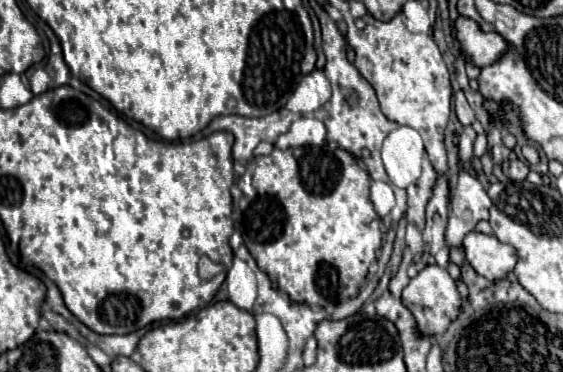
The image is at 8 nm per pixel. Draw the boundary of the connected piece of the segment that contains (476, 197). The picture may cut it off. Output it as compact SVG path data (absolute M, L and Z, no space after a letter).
M460 170L460 178L456 190L452 192L452 208L446 228L446 242L450 246L462 246L462 238L476 228L480 220L488 220L488 210L492 200L488 198L482 184L470 176L468 172Z

